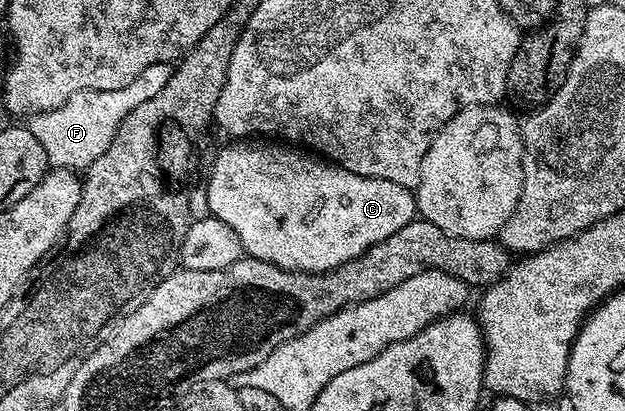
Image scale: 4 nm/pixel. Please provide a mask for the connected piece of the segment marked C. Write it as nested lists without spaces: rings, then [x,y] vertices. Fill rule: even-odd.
[[[235,139],[227,144],[231,145],[225,146],[216,155],[215,166],[211,169],[211,178],[207,181],[207,205],[211,208],[208,209],[210,216],[221,219],[221,223],[225,223],[229,227],[233,227],[233,231],[237,231],[237,239],[241,239],[246,256],[256,257],[265,263],[273,263],[282,269],[293,269],[301,273],[325,273],[328,269],[341,267],[346,261],[357,259],[369,246],[389,239],[389,235],[393,235],[393,231],[416,220],[417,206],[414,192],[397,183],[389,183],[389,179],[357,175],[345,167],[336,165],[334,161],[326,160],[314,152],[292,147],[287,143],[272,143],[267,139]]]

